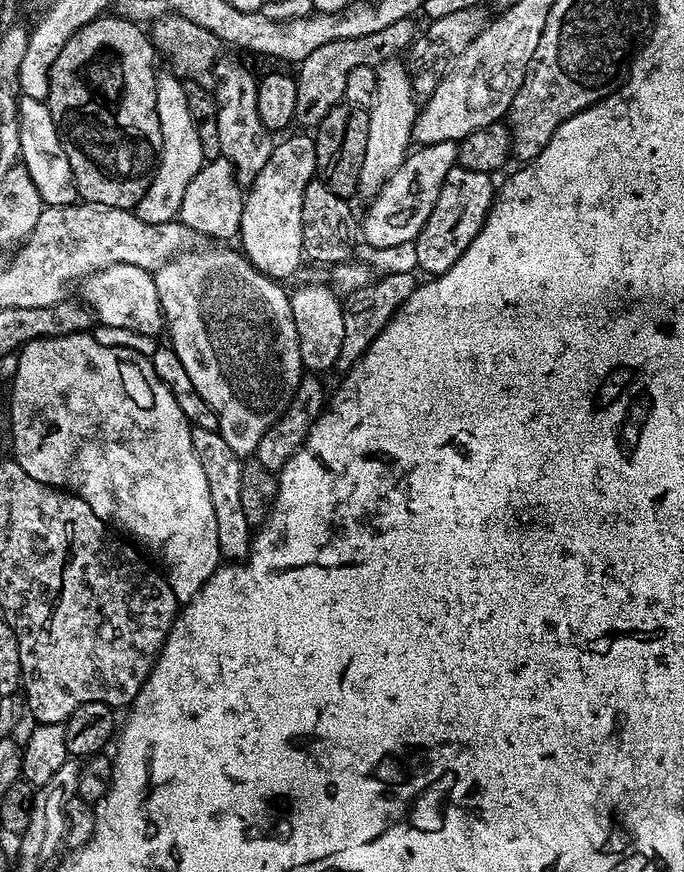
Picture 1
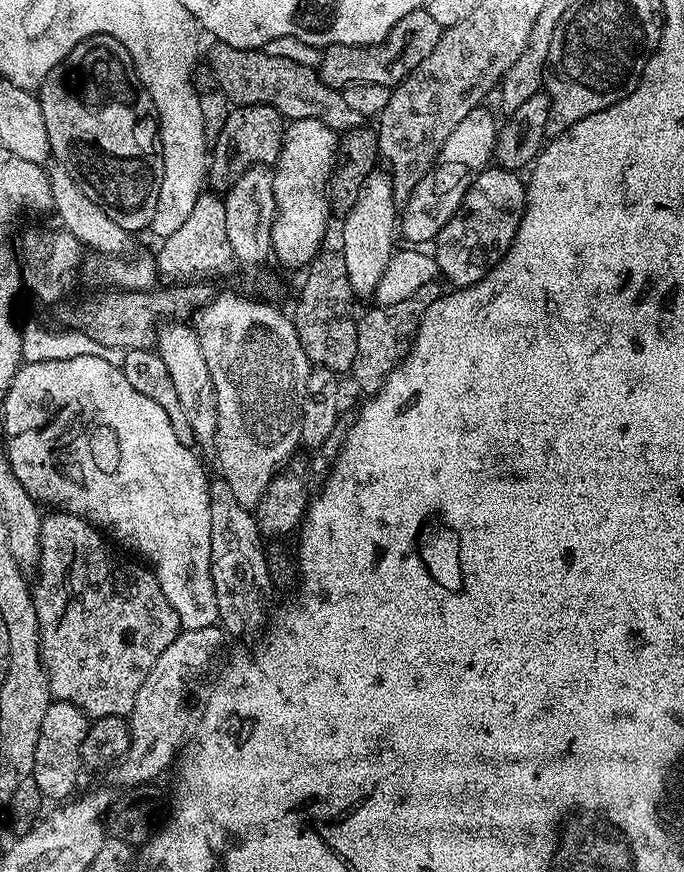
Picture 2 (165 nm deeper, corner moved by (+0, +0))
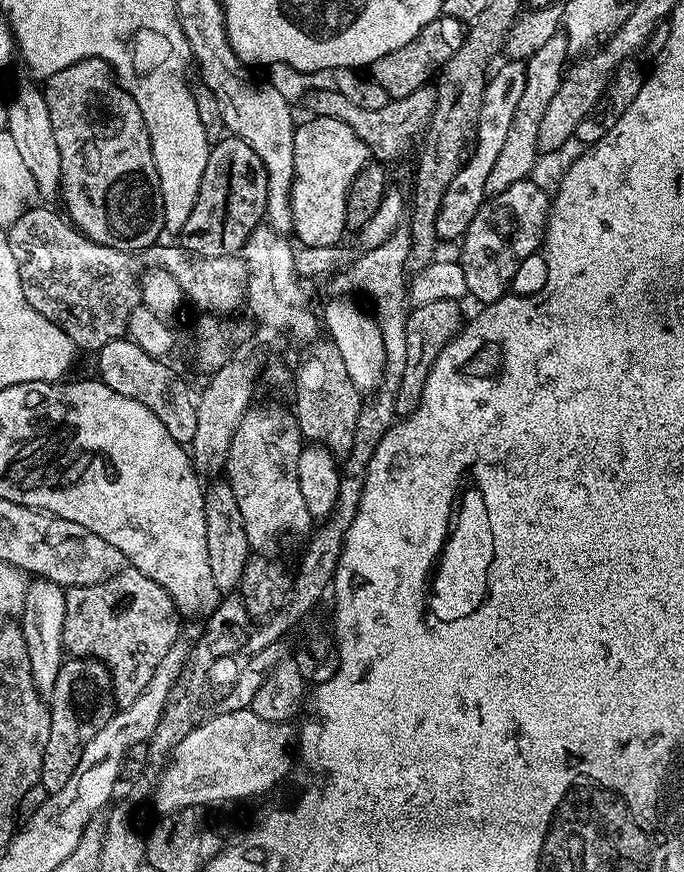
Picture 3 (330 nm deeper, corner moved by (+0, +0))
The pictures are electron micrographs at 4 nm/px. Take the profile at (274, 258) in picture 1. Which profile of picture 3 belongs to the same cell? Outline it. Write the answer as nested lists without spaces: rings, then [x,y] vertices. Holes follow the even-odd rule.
[[[313,115],[305,124],[296,124],[294,134],[294,182],[292,183],[292,232],[303,246],[337,246],[346,236],[346,202],[356,175],[370,162],[366,142],[338,118]]]

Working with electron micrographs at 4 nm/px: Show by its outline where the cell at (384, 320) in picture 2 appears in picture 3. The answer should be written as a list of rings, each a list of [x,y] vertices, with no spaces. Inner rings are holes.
[[[455,300],[426,302],[426,306],[415,306],[409,311],[406,322],[406,354],[408,355],[408,372],[402,374],[402,386],[398,386],[396,395],[396,414],[403,418],[420,405],[426,378],[442,349],[460,333],[466,316],[460,313],[461,305]]]

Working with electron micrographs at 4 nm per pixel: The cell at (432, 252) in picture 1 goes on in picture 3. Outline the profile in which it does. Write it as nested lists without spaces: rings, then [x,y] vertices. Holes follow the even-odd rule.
[[[532,178],[514,182],[497,196],[485,199],[484,205],[474,214],[474,222],[459,241],[458,263],[466,277],[466,290],[480,306],[498,302],[509,295],[512,279],[532,251],[544,243],[544,230],[548,226],[549,193],[544,193]]]

